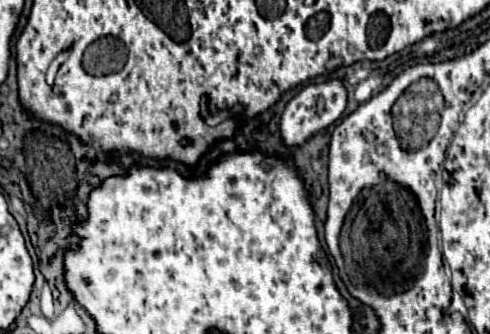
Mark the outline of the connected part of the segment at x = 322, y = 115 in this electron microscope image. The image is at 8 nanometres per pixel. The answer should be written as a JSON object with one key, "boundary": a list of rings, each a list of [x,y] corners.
{"boundary":[[[326,81],[326,83],[318,83],[318,85],[306,85],[284,109],[282,113],[282,121],[280,121],[280,135],[282,135],[282,143],[286,147],[300,147],[304,145],[310,137],[314,137],[318,131],[326,129],[328,125],[332,125],[342,111],[346,109],[346,89],[340,81]]]}

